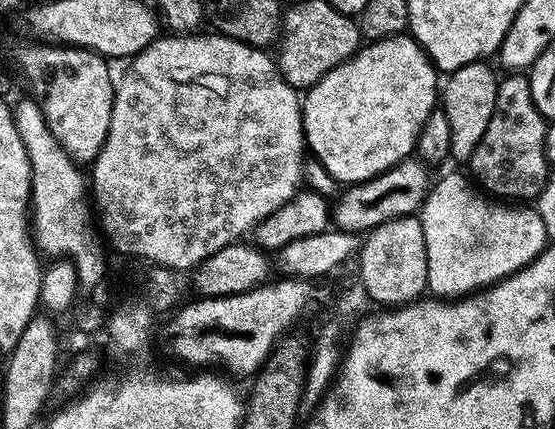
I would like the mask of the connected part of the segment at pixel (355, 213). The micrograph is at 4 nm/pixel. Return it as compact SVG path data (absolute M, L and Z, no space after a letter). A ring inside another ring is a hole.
M417 156L405 158L388 168L382 174L366 182L355 182L347 185L338 194L332 206L332 222L337 229L349 234L375 230L380 224L397 218L409 218L417 215L422 209L426 195L430 192L432 177L431 167Z

